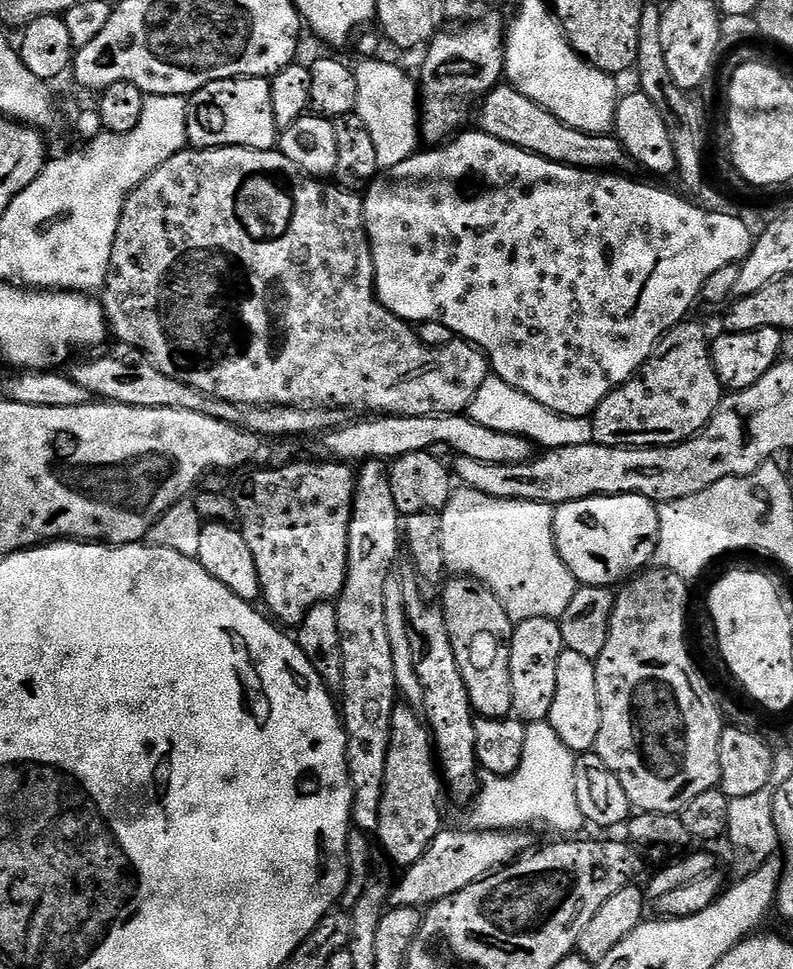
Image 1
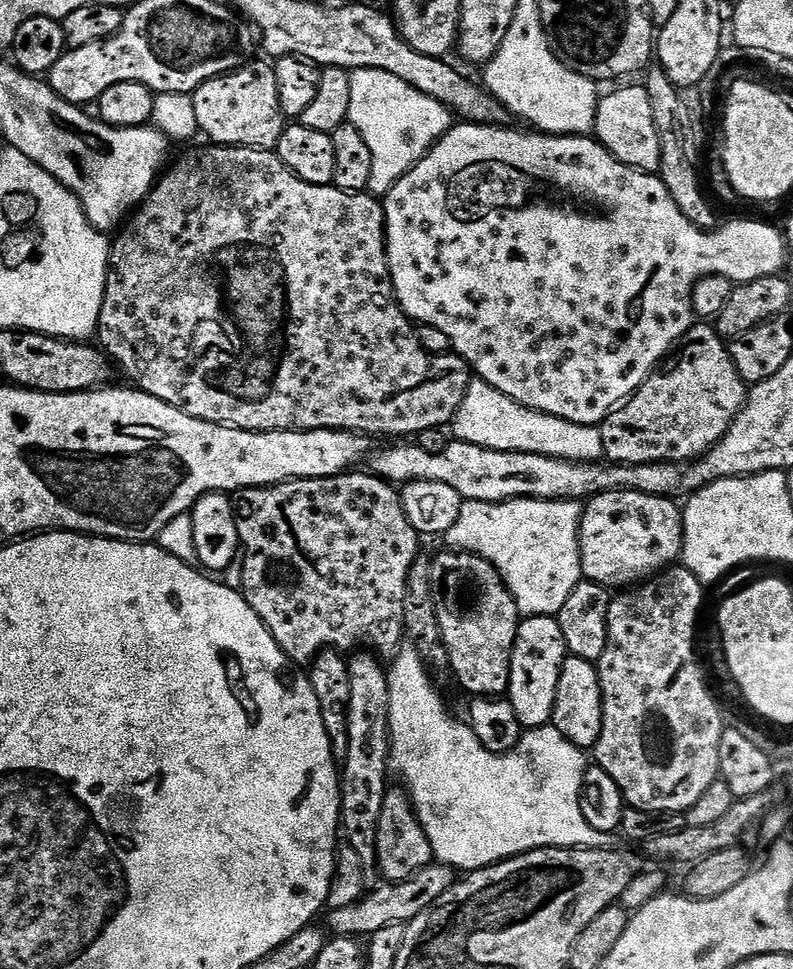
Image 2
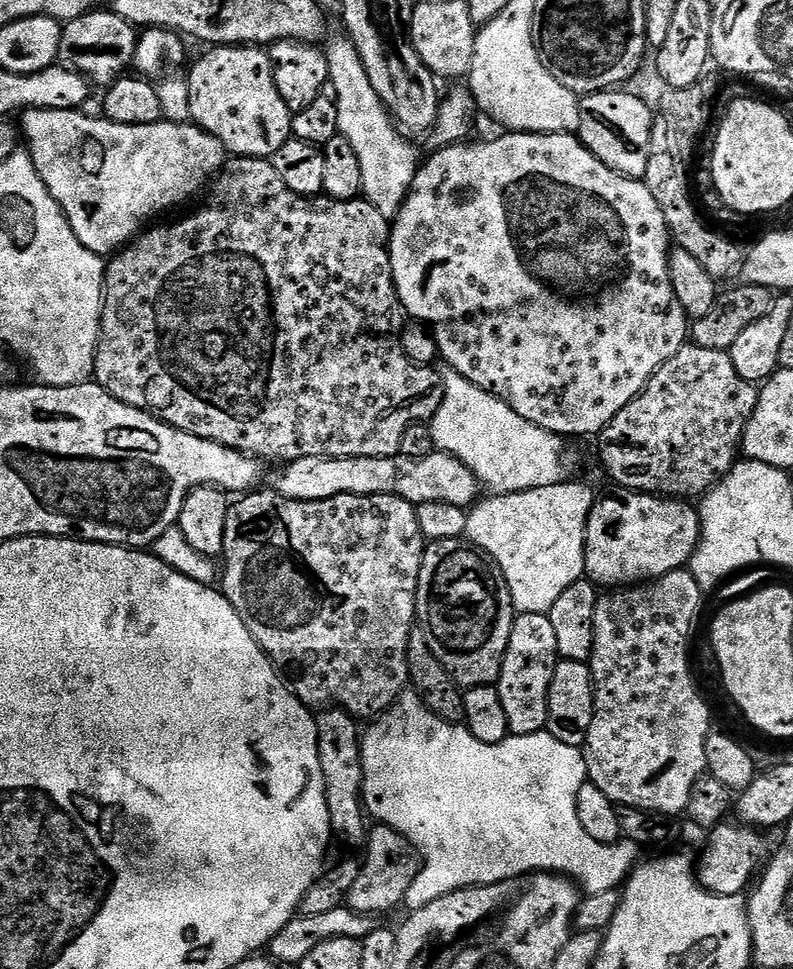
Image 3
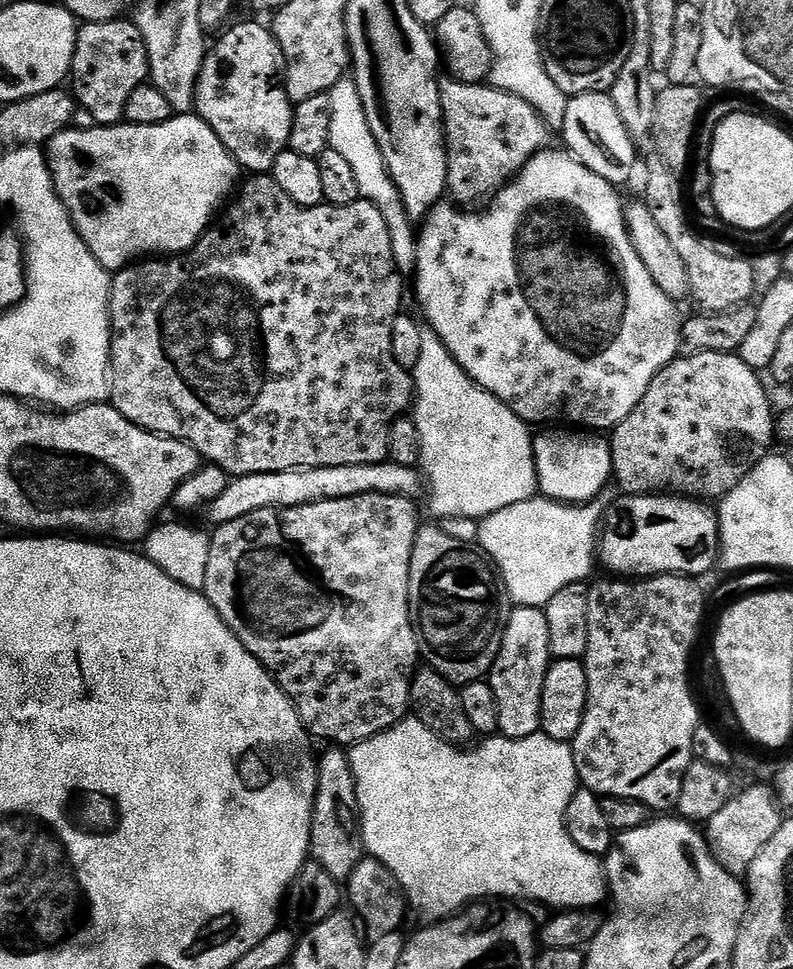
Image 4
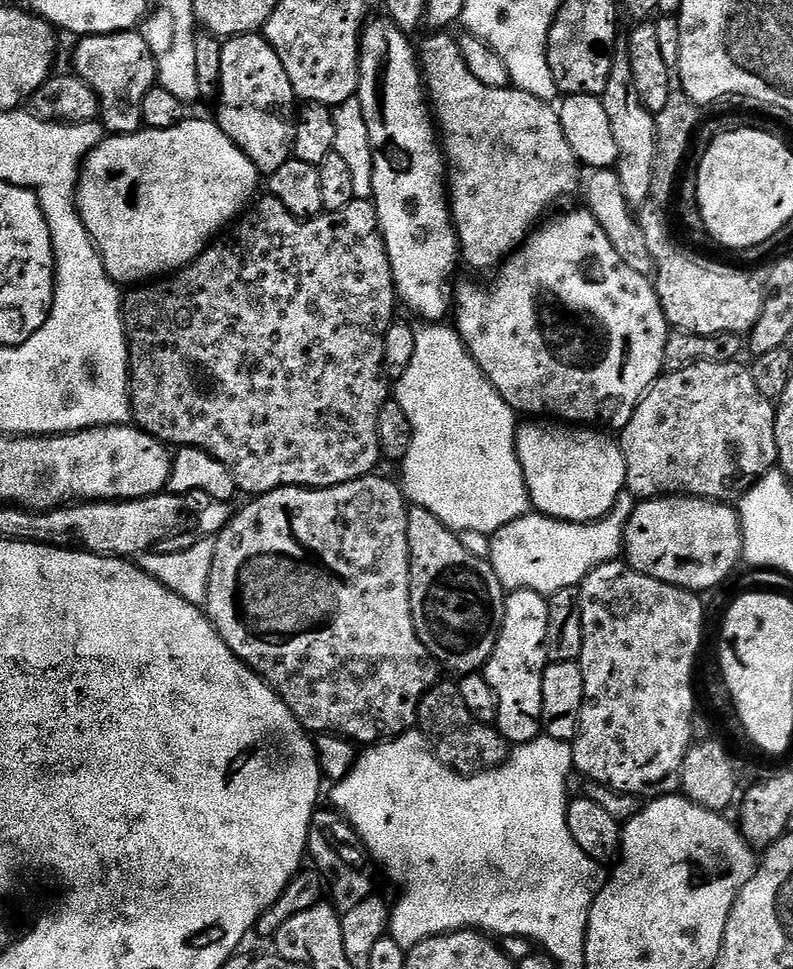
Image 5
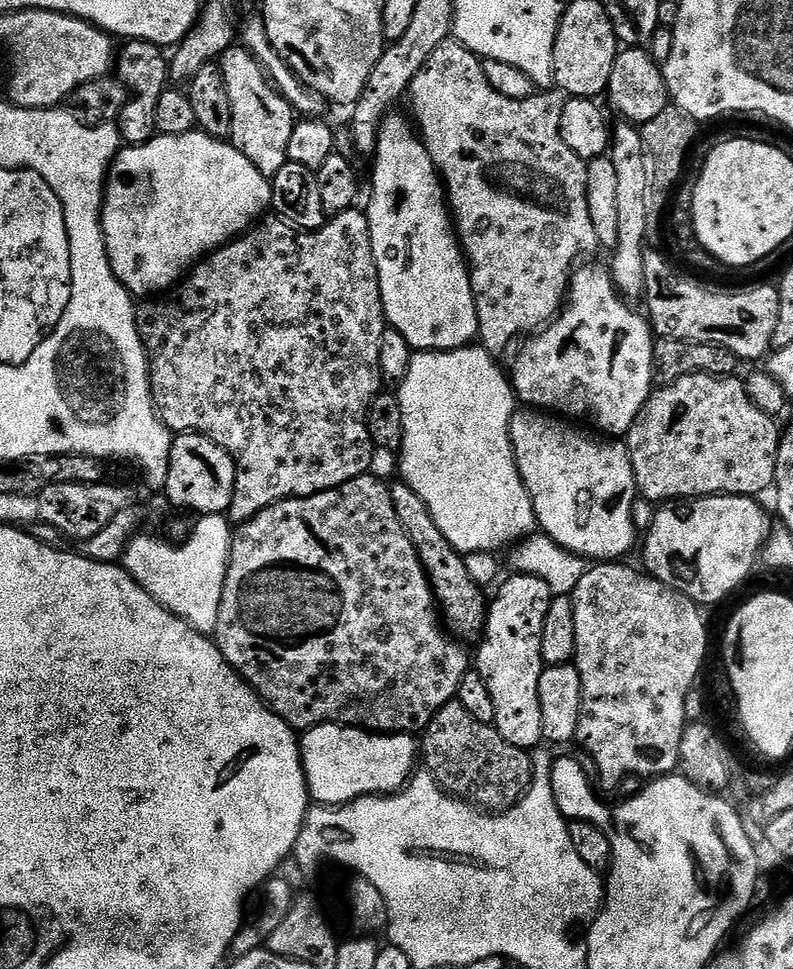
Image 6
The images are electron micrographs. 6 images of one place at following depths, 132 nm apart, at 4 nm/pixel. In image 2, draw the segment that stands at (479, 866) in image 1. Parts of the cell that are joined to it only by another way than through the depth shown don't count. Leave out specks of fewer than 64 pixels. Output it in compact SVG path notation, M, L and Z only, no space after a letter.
M433 862L419 868L409 880L389 883L388 888L376 888L369 896L364 896L361 900L353 899L351 902L343 904L341 908L331 909L327 913L327 931L333 937L351 936L353 938L367 938L372 936L382 926L394 926L402 924L407 926L418 914L425 912L431 904L438 902L442 894L454 883L453 869L447 864Z

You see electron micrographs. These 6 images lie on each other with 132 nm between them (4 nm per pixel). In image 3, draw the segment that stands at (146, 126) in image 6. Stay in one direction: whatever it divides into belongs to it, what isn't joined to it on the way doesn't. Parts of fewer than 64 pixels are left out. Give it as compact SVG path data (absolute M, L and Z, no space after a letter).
M111 10L84 12L78 18L67 21L61 34L59 63L63 67L79 72L89 85L107 90L133 67L136 58L136 25L126 22L117 12Z

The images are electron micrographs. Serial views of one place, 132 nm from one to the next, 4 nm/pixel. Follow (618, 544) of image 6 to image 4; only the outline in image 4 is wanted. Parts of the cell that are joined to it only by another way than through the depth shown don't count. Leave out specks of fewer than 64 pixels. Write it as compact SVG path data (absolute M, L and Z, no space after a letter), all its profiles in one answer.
M540 430L535 433L532 449L536 459L536 482L547 499L559 500L561 504L586 504L605 491L608 480L610 484L613 479L612 446L600 436L603 435L592 430Z

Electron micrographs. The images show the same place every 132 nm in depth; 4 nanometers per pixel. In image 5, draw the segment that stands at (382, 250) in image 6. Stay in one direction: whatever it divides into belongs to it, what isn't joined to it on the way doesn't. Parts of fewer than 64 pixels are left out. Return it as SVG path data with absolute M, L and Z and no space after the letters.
M387 18L369 19L364 25L364 31L360 34L360 91L358 99L362 106L362 118L366 122L366 130L370 134L370 146L372 147L372 169L374 170L374 182L372 183L371 199L376 206L380 233L384 235L384 245L390 258L390 266L396 283L396 295L401 301L404 300L421 316L424 322L440 322L445 319L444 315L451 313L454 308L454 283L452 275L456 272L456 260L461 259L460 242L456 239L456 226L452 222L450 211L450 193L446 187L446 157L442 151L441 141L438 139L438 128L430 115L430 104L426 99L426 81L420 70L417 49L411 44L409 33L404 32L392 20Z

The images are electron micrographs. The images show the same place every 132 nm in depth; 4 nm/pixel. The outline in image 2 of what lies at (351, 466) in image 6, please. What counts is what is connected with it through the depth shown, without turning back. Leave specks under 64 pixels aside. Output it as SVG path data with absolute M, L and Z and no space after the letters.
M207 147L190 153L172 169L169 167L131 217L132 224L125 223L118 232L120 239L111 241L108 281L98 325L98 344L109 361L119 371L121 368L139 391L199 420L247 432L342 432L369 438L412 438L422 430L451 425L474 376L461 356L433 354L424 349L416 337L413 321L400 309L388 269L383 203L368 192L343 192L332 184L314 186L302 182L272 150Z

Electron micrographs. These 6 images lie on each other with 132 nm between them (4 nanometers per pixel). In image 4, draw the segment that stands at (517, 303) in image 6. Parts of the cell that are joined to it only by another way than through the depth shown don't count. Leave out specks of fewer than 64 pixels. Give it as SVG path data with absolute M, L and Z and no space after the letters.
M444 78L440 80L440 105L444 115L444 142L448 145L448 187L447 191L457 196L461 205L472 206L475 200L491 197L504 187L517 172L521 172L530 158L549 147L548 124L522 98L513 92L503 92L501 88L492 87L491 83L467 84L461 80Z

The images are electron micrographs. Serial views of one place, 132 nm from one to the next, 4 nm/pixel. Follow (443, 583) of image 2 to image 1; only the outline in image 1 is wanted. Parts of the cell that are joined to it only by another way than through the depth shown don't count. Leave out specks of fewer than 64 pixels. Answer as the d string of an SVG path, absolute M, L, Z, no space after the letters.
M456 574L451 578L453 580L444 588L442 607L446 618L446 630L450 630L450 638L454 646L454 658L458 658L458 666L466 682L473 713L477 717L486 718L511 717L514 706L514 686L510 686L510 646L514 621L508 617L502 602L498 602L498 598L488 589L488 585L475 580L472 576Z

